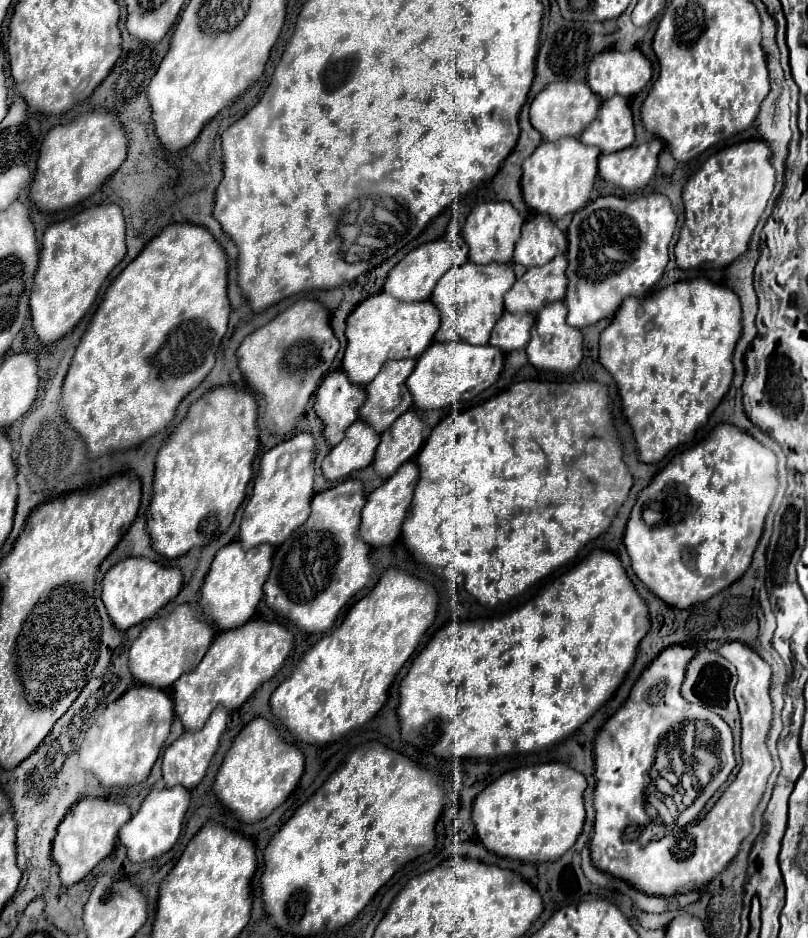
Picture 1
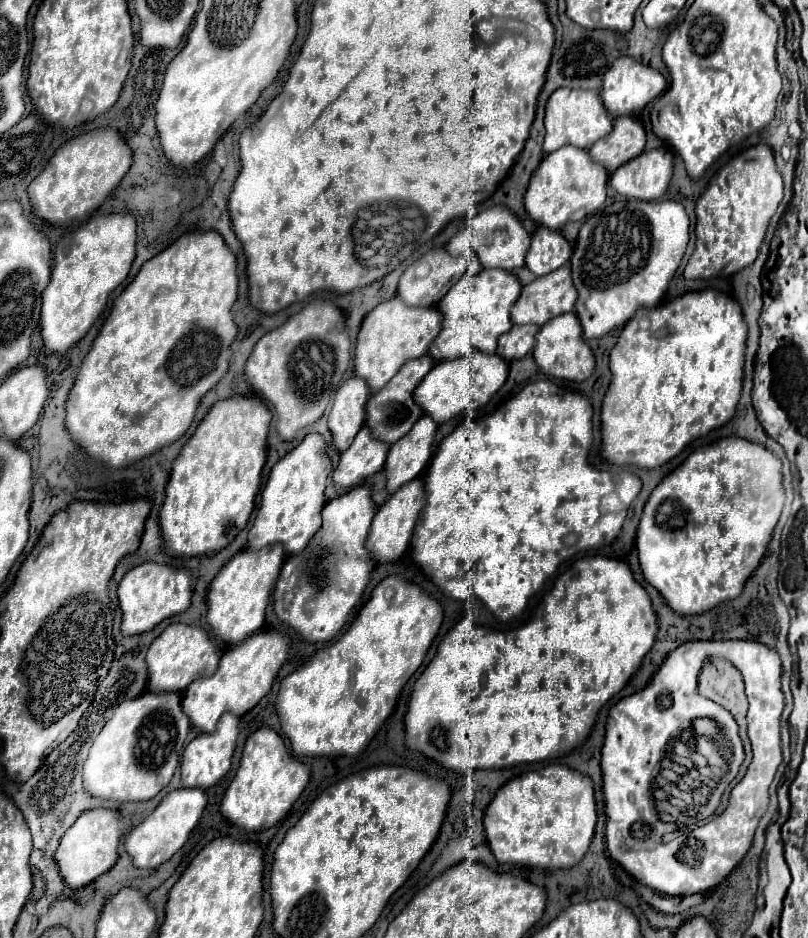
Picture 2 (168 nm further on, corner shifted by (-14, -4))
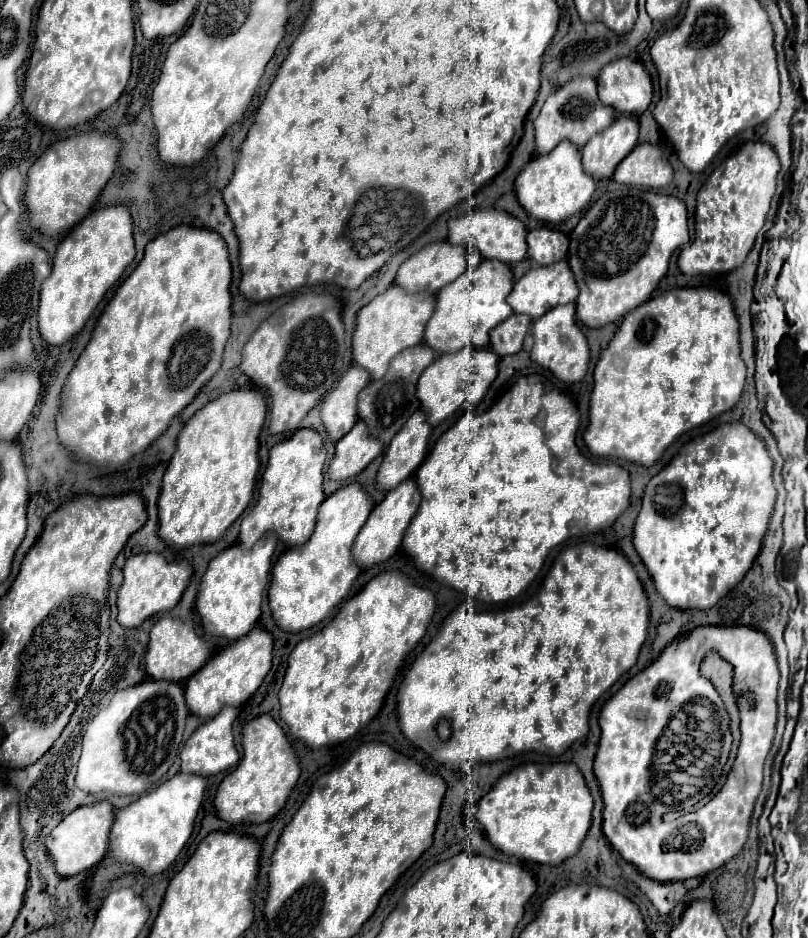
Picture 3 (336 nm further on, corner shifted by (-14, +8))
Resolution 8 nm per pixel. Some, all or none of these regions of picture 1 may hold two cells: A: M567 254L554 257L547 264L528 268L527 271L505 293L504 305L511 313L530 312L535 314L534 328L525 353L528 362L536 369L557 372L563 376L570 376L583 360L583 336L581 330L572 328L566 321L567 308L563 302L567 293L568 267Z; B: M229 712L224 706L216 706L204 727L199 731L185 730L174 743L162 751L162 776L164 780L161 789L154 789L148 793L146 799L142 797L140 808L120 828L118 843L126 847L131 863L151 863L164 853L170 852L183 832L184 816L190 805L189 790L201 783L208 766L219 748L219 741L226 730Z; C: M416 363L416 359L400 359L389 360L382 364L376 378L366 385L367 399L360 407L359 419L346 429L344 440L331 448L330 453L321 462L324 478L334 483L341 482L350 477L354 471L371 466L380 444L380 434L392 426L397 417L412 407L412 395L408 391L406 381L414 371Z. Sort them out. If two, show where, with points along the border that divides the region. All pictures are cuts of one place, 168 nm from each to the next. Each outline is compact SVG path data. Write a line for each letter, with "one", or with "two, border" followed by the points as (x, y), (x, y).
A: two, border (562, 301), (553, 300), (547, 302), (535, 314)
B: two, border (162, 786), (170, 787), (179, 784), (189, 789)
C: two, border (359, 418), (367, 422), (379, 434)

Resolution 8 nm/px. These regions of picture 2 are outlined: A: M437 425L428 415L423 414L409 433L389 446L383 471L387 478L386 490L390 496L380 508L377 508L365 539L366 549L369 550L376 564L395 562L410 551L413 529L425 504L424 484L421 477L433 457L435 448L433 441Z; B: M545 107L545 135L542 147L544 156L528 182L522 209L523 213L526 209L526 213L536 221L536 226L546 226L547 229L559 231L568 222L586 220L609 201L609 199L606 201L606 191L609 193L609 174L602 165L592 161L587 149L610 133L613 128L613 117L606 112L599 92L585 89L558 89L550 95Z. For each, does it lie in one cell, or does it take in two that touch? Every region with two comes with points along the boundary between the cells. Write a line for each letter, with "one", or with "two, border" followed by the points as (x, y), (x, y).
A: two, border (420, 478), (409, 480), (390, 495)
B: two, border (586, 149), (572, 144), (565, 144), (544, 155)

